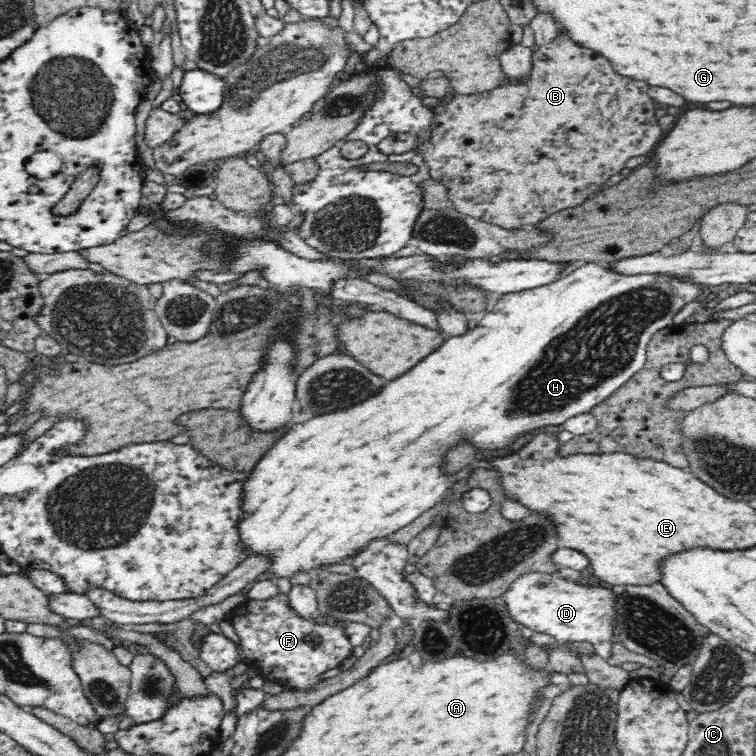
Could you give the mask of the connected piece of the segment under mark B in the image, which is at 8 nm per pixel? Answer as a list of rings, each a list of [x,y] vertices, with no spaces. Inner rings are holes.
[[[558,32],[554,42],[538,46],[538,50],[533,53],[532,70],[530,70],[528,76],[524,76],[520,80],[505,80],[503,83],[498,84],[496,88],[488,89],[485,92],[458,95],[448,106],[445,106],[446,110],[442,114],[433,116],[428,139],[424,140],[420,135],[415,135],[414,133],[399,133],[382,141],[379,144],[379,149],[386,155],[400,155],[408,151],[416,151],[419,156],[423,157],[425,164],[428,166],[429,176],[440,182],[443,187],[446,187],[446,195],[448,195],[448,199],[450,199],[454,209],[472,218],[500,226],[505,230],[518,230],[534,226],[555,212],[582,204],[592,197],[592,194],[597,195],[612,176],[618,175],[618,172],[626,168],[626,162],[630,158],[646,154],[646,152],[652,152],[654,146],[664,138],[664,130],[660,128],[658,118],[654,114],[654,110],[656,110],[654,104],[656,102],[648,96],[648,84],[616,74],[606,56],[602,56],[598,52],[592,52],[590,48],[580,46],[574,40],[570,40],[564,32]],[[492,132],[508,134],[510,136],[508,144],[498,146],[498,148],[492,146],[492,150],[488,146],[484,148],[480,144],[480,138],[486,138]]]

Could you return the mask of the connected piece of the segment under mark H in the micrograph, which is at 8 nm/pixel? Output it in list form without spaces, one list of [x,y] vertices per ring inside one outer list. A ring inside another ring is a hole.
[[[586,262],[579,263],[568,273],[550,284],[503,294],[502,298],[496,302],[493,310],[490,310],[476,328],[468,329],[464,334],[458,336],[445,336],[442,344],[420,360],[416,366],[412,366],[403,376],[390,380],[384,388],[380,388],[378,394],[366,398],[358,406],[342,408],[336,412],[328,414],[314,415],[312,419],[305,423],[296,423],[289,428],[287,433],[272,448],[262,455],[258,464],[250,471],[251,475],[244,487],[243,512],[245,515],[239,522],[241,541],[245,542],[251,552],[255,554],[265,554],[271,556],[273,563],[269,568],[272,579],[285,577],[290,579],[297,573],[311,575],[321,570],[320,567],[333,565],[344,561],[348,556],[352,556],[356,550],[361,550],[374,538],[387,536],[404,528],[413,520],[416,520],[422,513],[430,510],[445,495],[444,492],[458,480],[470,476],[470,468],[464,468],[456,474],[446,474],[442,470],[444,456],[450,448],[466,440],[474,448],[490,450],[490,452],[502,452],[514,446],[518,436],[524,436],[528,432],[534,432],[544,426],[558,426],[564,424],[568,418],[578,416],[578,414],[590,413],[594,407],[598,407],[616,390],[623,387],[635,376],[645,365],[647,357],[647,346],[652,336],[659,330],[674,325],[674,316],[686,306],[688,302],[696,300],[700,296],[704,286],[699,282],[694,282],[691,278],[679,278],[671,274],[661,272],[642,272],[642,274],[620,274],[616,272],[610,263]],[[558,334],[564,336],[568,334],[566,340],[558,342]]]

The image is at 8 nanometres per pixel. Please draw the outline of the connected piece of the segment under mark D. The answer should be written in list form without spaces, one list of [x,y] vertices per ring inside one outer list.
[[[532,572],[521,575],[509,587],[509,590],[503,593],[502,600],[504,600],[508,614],[514,622],[520,622],[522,626],[530,628],[533,632],[548,634],[556,639],[556,643],[592,643],[594,649],[596,649],[596,655],[603,659],[612,658],[612,644],[615,640],[615,638],[612,638],[612,632],[614,632],[614,602],[616,600],[614,600],[614,594],[610,590],[575,584],[575,582],[563,580],[555,574]]]

